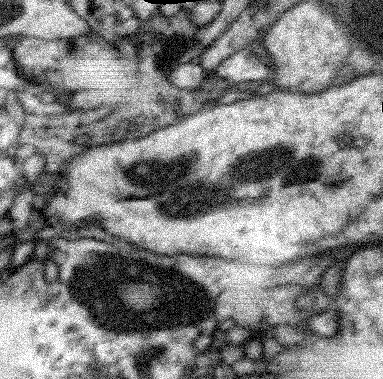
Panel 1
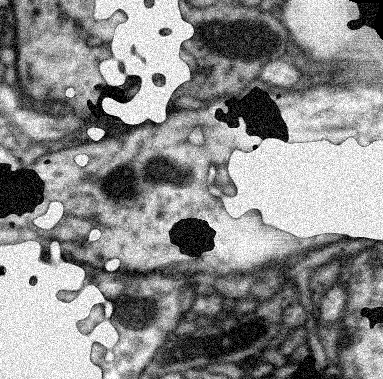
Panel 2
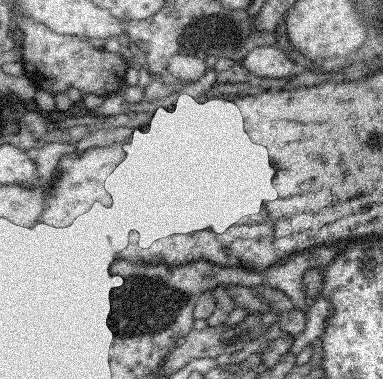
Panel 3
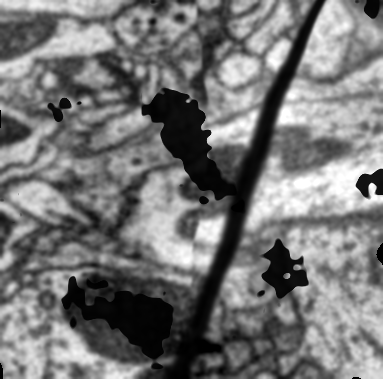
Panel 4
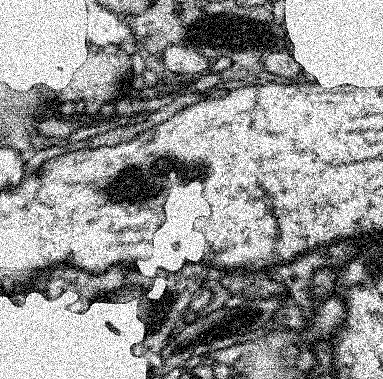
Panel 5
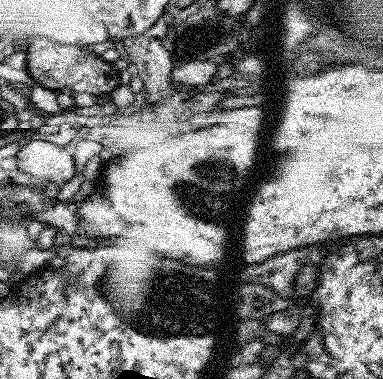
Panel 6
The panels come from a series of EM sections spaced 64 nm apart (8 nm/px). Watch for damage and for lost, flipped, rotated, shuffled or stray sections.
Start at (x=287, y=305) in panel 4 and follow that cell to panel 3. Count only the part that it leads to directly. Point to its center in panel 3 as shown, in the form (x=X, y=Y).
(x=293, y=322)

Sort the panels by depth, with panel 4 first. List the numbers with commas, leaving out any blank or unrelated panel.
4, 1, 6, 3, 5, 2

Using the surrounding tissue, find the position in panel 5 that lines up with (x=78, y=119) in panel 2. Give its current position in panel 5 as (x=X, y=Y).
(x=84, y=120)

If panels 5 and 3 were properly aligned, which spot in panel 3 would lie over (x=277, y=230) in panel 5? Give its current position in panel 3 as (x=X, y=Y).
(x=272, y=234)

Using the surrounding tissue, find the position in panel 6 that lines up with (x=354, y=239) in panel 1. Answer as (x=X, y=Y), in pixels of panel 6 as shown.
(x=331, y=233)

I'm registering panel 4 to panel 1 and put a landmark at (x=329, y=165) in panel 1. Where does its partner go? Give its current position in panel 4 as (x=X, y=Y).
(x=338, y=147)

